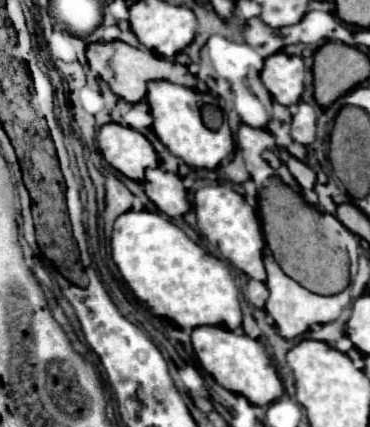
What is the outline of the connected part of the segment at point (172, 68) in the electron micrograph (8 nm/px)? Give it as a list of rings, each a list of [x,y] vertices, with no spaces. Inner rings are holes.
[[[114,40],[114,42],[92,42],[86,46],[86,58],[88,64],[94,72],[98,72],[102,76],[102,80],[108,82],[108,86],[112,88],[112,92],[120,98],[124,98],[126,102],[140,102],[146,96],[146,84],[150,80],[168,80],[180,86],[188,86],[194,88],[196,86],[196,78],[188,72],[186,66],[178,64],[178,62],[170,62],[164,60],[160,56],[156,56],[150,50],[138,50],[126,42]]]

